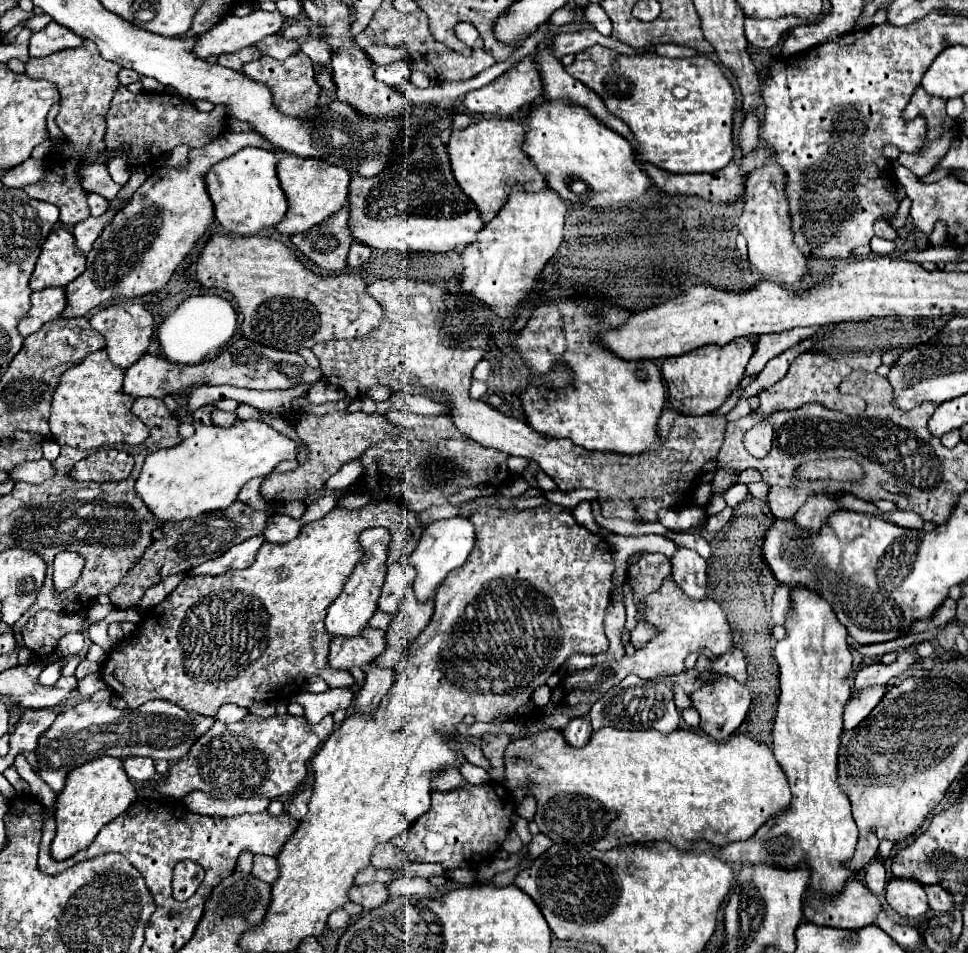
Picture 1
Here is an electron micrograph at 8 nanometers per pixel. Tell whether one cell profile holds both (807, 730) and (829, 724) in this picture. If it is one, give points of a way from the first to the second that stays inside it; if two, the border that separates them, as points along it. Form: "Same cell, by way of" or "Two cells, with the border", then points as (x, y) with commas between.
Same cell, by way of (816, 723)

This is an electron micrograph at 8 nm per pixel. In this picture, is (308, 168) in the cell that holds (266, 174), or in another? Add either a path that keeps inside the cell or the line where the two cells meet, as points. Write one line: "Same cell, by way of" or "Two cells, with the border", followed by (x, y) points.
Two cells, with the border (274, 228), (277, 222), (284, 218), (288, 210), (288, 200), (284, 195), (284, 190), (280, 187), (277, 176), (279, 155)

